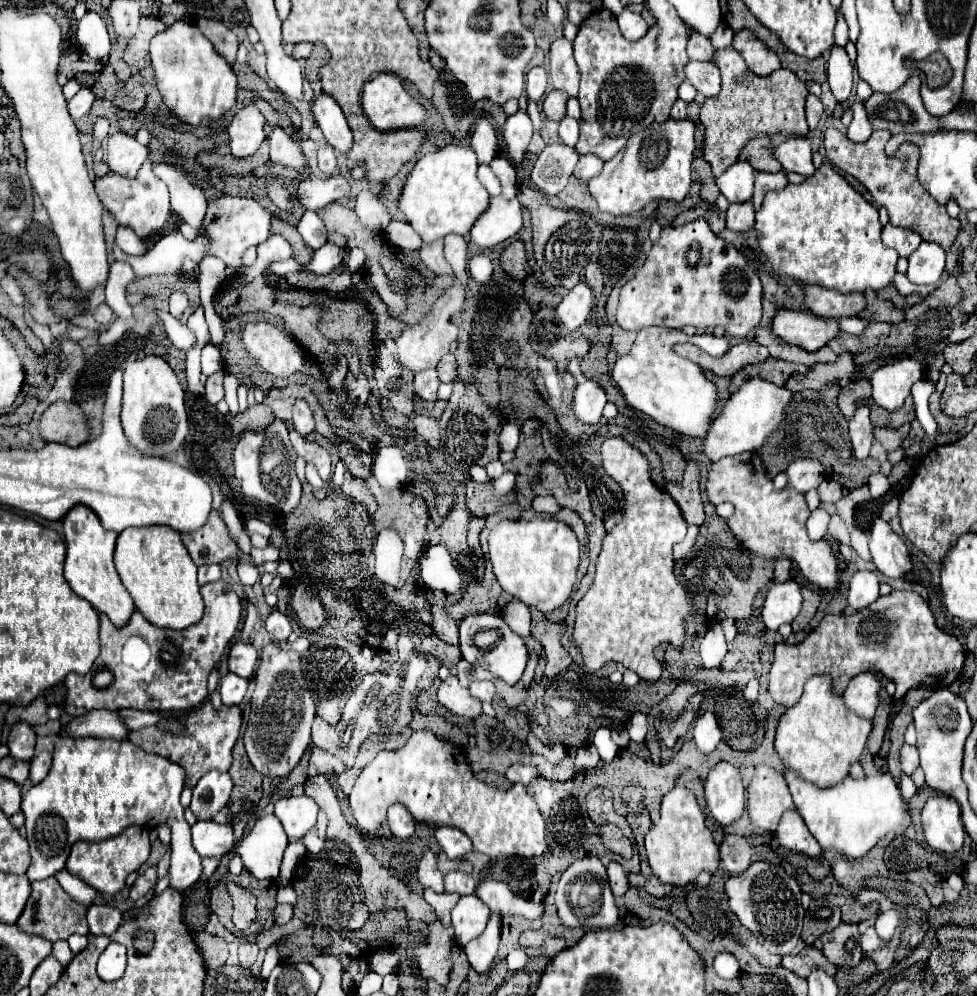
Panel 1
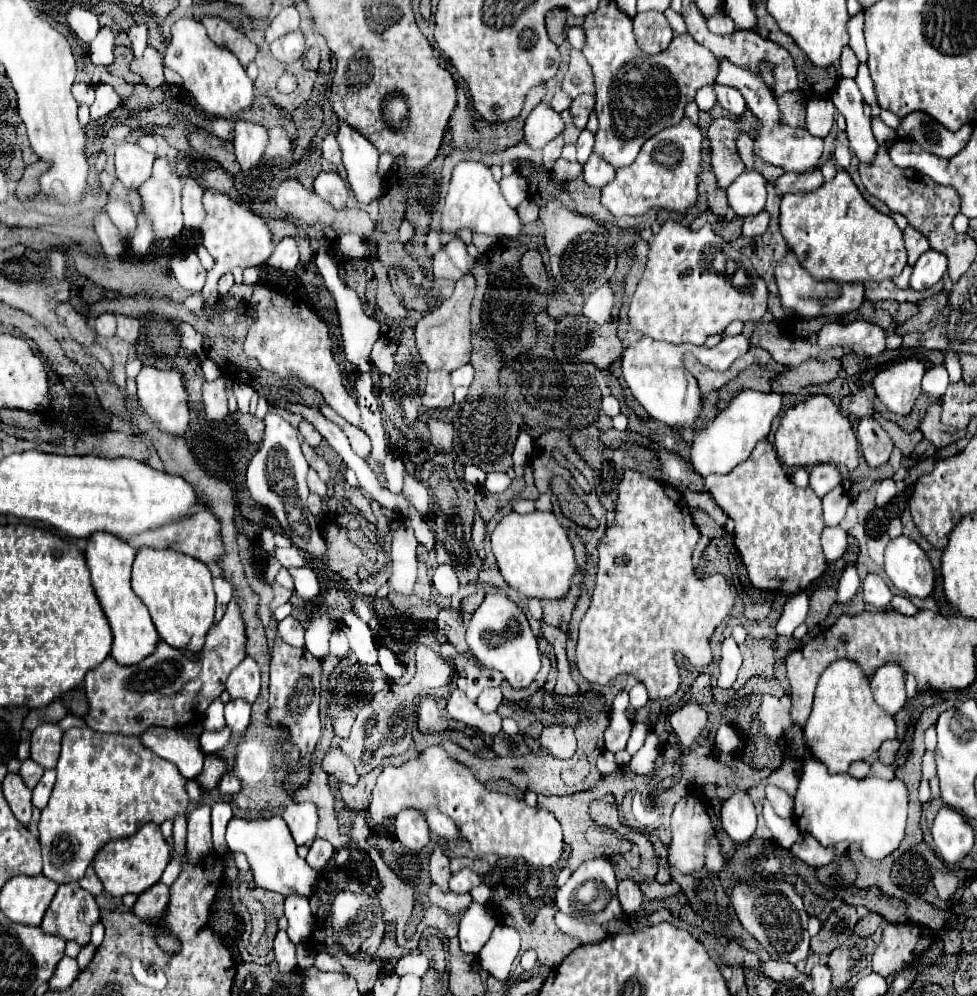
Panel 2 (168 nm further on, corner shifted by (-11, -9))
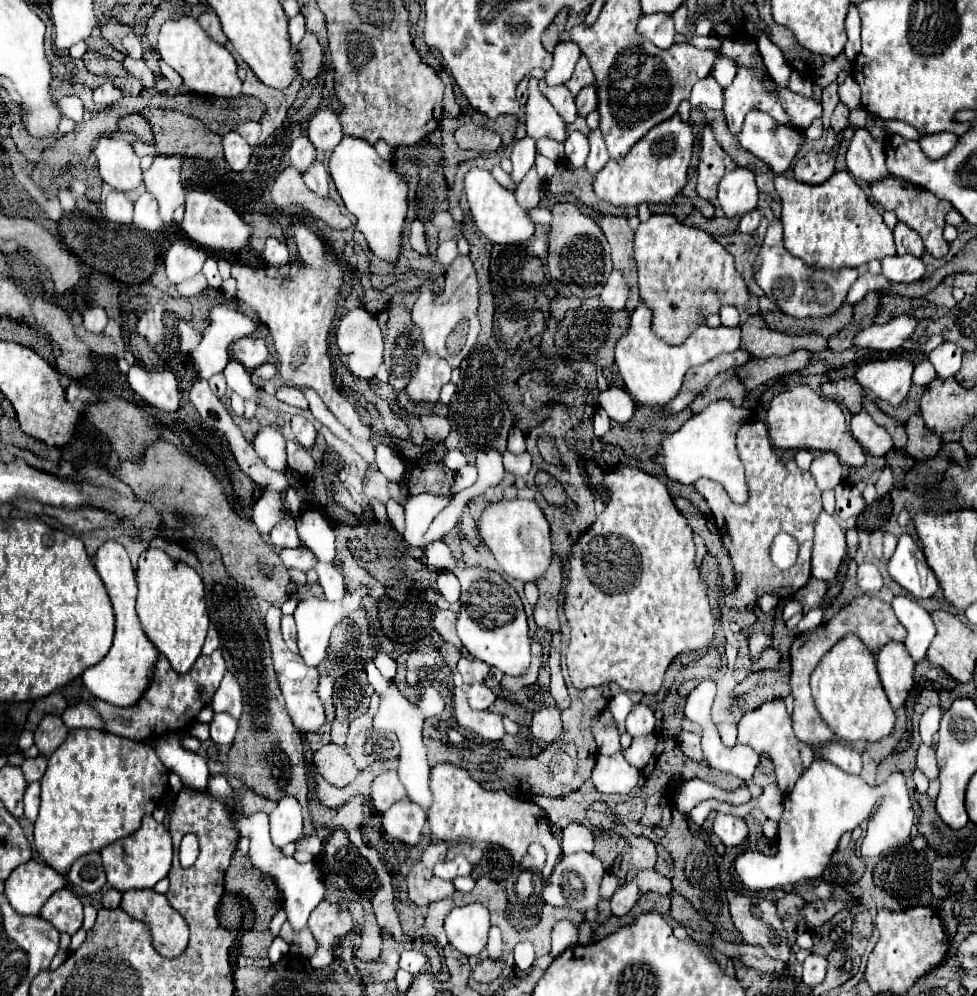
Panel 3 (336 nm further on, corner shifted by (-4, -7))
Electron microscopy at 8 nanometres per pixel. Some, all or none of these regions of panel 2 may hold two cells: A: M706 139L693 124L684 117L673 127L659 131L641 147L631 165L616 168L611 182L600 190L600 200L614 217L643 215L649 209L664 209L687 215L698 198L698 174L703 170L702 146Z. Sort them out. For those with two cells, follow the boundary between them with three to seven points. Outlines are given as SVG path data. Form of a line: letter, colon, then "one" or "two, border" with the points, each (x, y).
A: one

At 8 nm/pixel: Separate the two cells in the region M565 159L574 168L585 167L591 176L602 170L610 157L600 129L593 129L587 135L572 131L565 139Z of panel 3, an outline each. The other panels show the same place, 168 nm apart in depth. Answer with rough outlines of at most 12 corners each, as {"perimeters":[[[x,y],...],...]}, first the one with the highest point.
{"perimeters":[[[599,128],[588,133],[585,169],[595,177],[610,157]],[[572,131],[565,139],[565,159],[574,168],[585,167],[588,136]]]}

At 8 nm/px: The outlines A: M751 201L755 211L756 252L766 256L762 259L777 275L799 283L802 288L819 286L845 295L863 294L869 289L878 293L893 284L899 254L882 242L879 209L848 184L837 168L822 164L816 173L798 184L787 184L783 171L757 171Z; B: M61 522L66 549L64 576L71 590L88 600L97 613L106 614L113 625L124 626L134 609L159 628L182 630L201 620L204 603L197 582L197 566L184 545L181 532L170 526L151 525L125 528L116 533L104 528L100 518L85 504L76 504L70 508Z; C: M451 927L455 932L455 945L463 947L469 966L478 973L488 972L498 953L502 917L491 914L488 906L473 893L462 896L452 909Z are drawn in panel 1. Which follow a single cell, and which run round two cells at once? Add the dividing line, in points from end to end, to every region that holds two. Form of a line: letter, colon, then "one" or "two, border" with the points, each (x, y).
A: two, border (787, 184), (783, 188), (770, 190), (763, 197), (761, 206), (755, 211)
B: two, border (118, 533), (114, 544), (112, 561), (119, 579), (133, 601), (135, 608)
C: two, border (491, 914), (481, 932), (463, 947)

